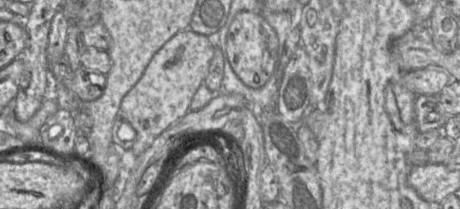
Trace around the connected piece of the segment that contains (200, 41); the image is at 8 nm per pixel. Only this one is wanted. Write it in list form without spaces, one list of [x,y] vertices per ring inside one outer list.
[[[186,29],[175,34],[152,57],[143,75],[122,99],[119,115],[135,129],[132,147],[135,156],[141,155],[164,130],[188,111],[196,91],[206,77],[214,55],[214,47],[205,35]]]

